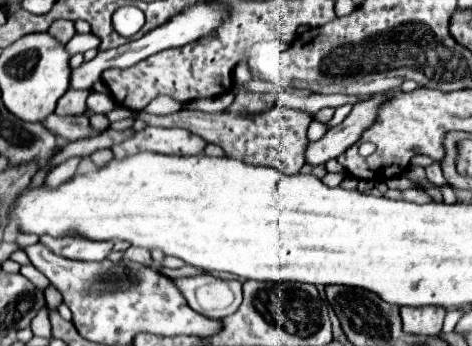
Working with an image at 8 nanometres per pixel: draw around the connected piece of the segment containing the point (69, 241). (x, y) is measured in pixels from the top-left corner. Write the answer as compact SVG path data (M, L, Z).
M41 236L39 238L41 244L45 244L51 252L55 252L57 256L63 258L71 258L71 260L105 260L113 248L113 240L87 240L83 236Z

